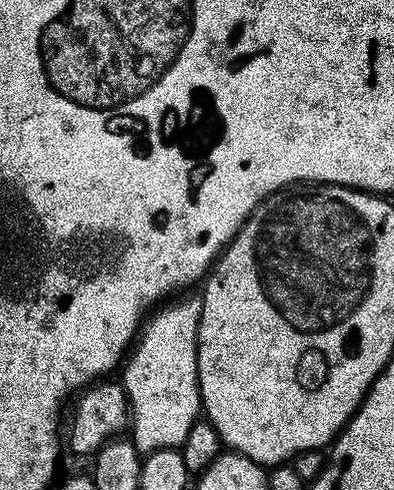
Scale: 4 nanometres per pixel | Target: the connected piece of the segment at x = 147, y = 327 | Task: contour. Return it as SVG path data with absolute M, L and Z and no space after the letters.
M197 297L181 298L174 298L165 305L170 307L162 306L144 320L124 360L120 372L122 375L119 375L131 412L131 438L142 457L157 450L180 448L203 411L197 376L197 330L201 320L201 300Z

